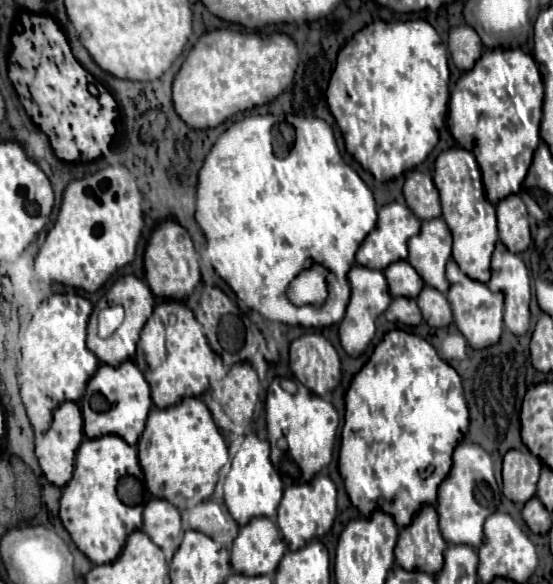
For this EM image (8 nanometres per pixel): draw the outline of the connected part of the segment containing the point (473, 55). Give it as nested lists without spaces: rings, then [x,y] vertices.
[[[458,26],[450,30],[448,50],[458,70],[470,70],[480,58],[484,48],[482,48],[480,36],[472,26]]]

